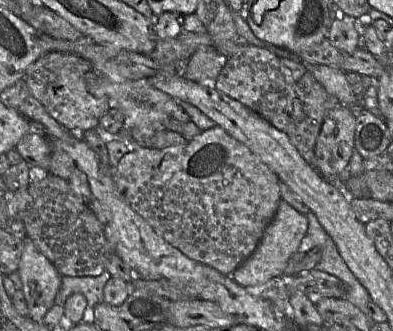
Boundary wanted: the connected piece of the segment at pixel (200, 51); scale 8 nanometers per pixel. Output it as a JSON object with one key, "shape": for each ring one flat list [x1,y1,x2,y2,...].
{"shape":[[200,46,188,59,184,77,198,83,212,84,219,77,226,60,214,47]]}

